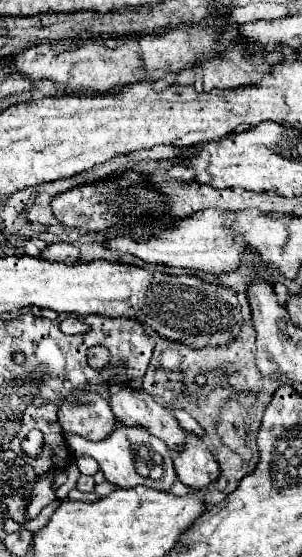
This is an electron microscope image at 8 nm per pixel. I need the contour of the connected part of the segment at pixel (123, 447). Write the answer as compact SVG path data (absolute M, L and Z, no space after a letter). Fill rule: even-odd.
M119 424L117 430L115 430L107 440L101 440L101 442L91 442L91 440L85 440L85 438L81 438L81 436L77 436L77 434L65 434L65 438L67 438L69 448L73 450L73 454L75 454L77 458L83 456L83 454L93 456L93 458L99 462L99 468L101 468L101 472L105 474L105 480L111 482L111 484L115 484L115 486L119 486L119 488L135 488L135 486L143 484L143 486L153 488L153 490L165 490L165 492L169 492L171 486L173 486L173 482L177 480L175 470L173 470L173 460L171 460L171 454L169 454L169 450L167 450L165 442L161 442L161 440L155 438L155 436L151 436L145 428L137 428L137 426L135 426L135 428L127 428L127 426ZM141 448L147 448L149 452L159 454L159 458L161 458L161 468L163 468L163 478L151 480L151 478L145 478L145 476L141 476L141 474L137 472L137 468L135 468L135 456L137 456L137 452L139 452Z

